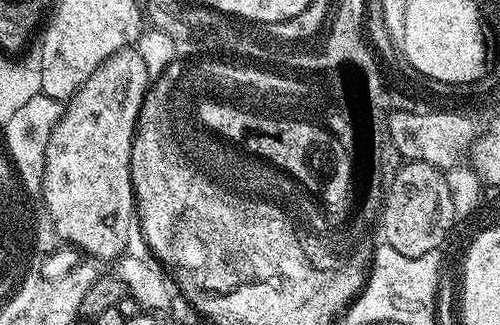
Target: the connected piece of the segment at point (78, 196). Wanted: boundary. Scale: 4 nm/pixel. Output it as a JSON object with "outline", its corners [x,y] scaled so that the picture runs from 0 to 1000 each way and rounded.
{"outline":[[[248,148],[236,154],[226,172],[218,172],[202,194],[190,222],[170,246],[170,258],[146,292],[128,323],[126,354],[118,360],[118,378],[106,394],[98,418],[98,443],[90,455],[90,529],[86,532],[86,582],[82,606],[94,631],[94,658],[110,680],[110,708],[140,751],[152,772],[168,769],[174,782],[200,782],[206,794],[236,797],[252,772],[254,742],[264,702],[256,692],[256,658],[260,637],[270,625],[270,594],[262,575],[262,446],[270,415],[270,375],[278,363],[278,335],[286,317],[286,298],[294,289],[298,237],[292,222],[290,194],[270,148]]]}

